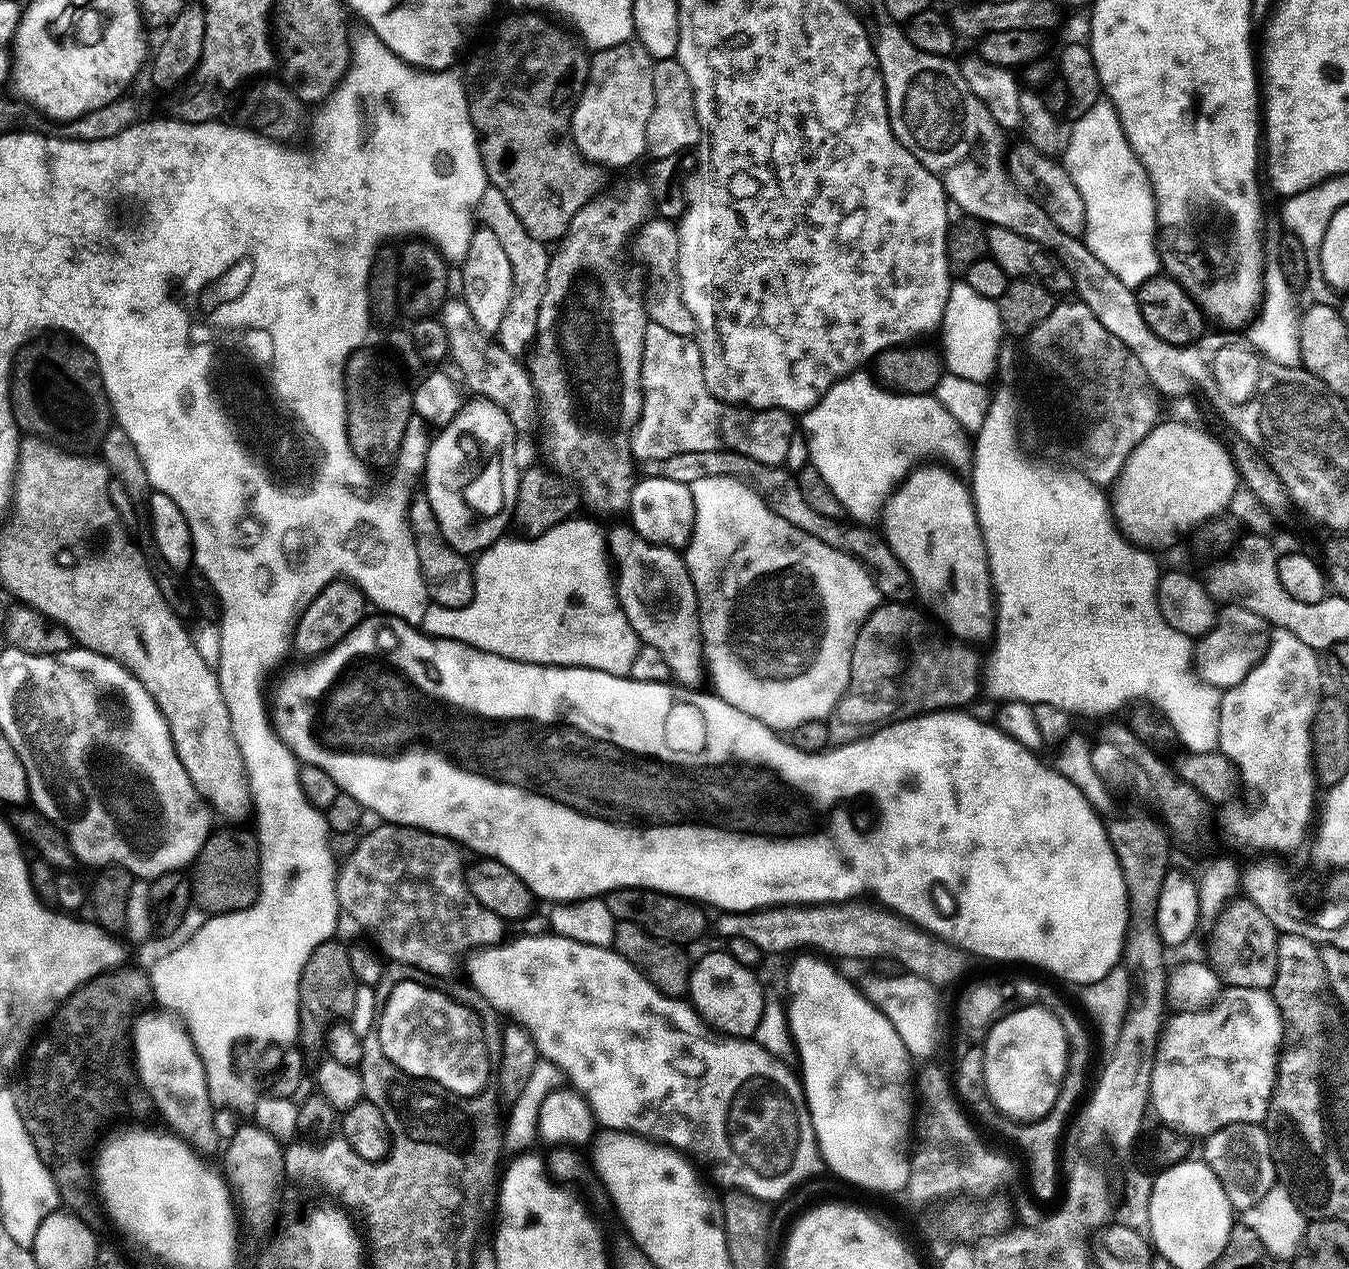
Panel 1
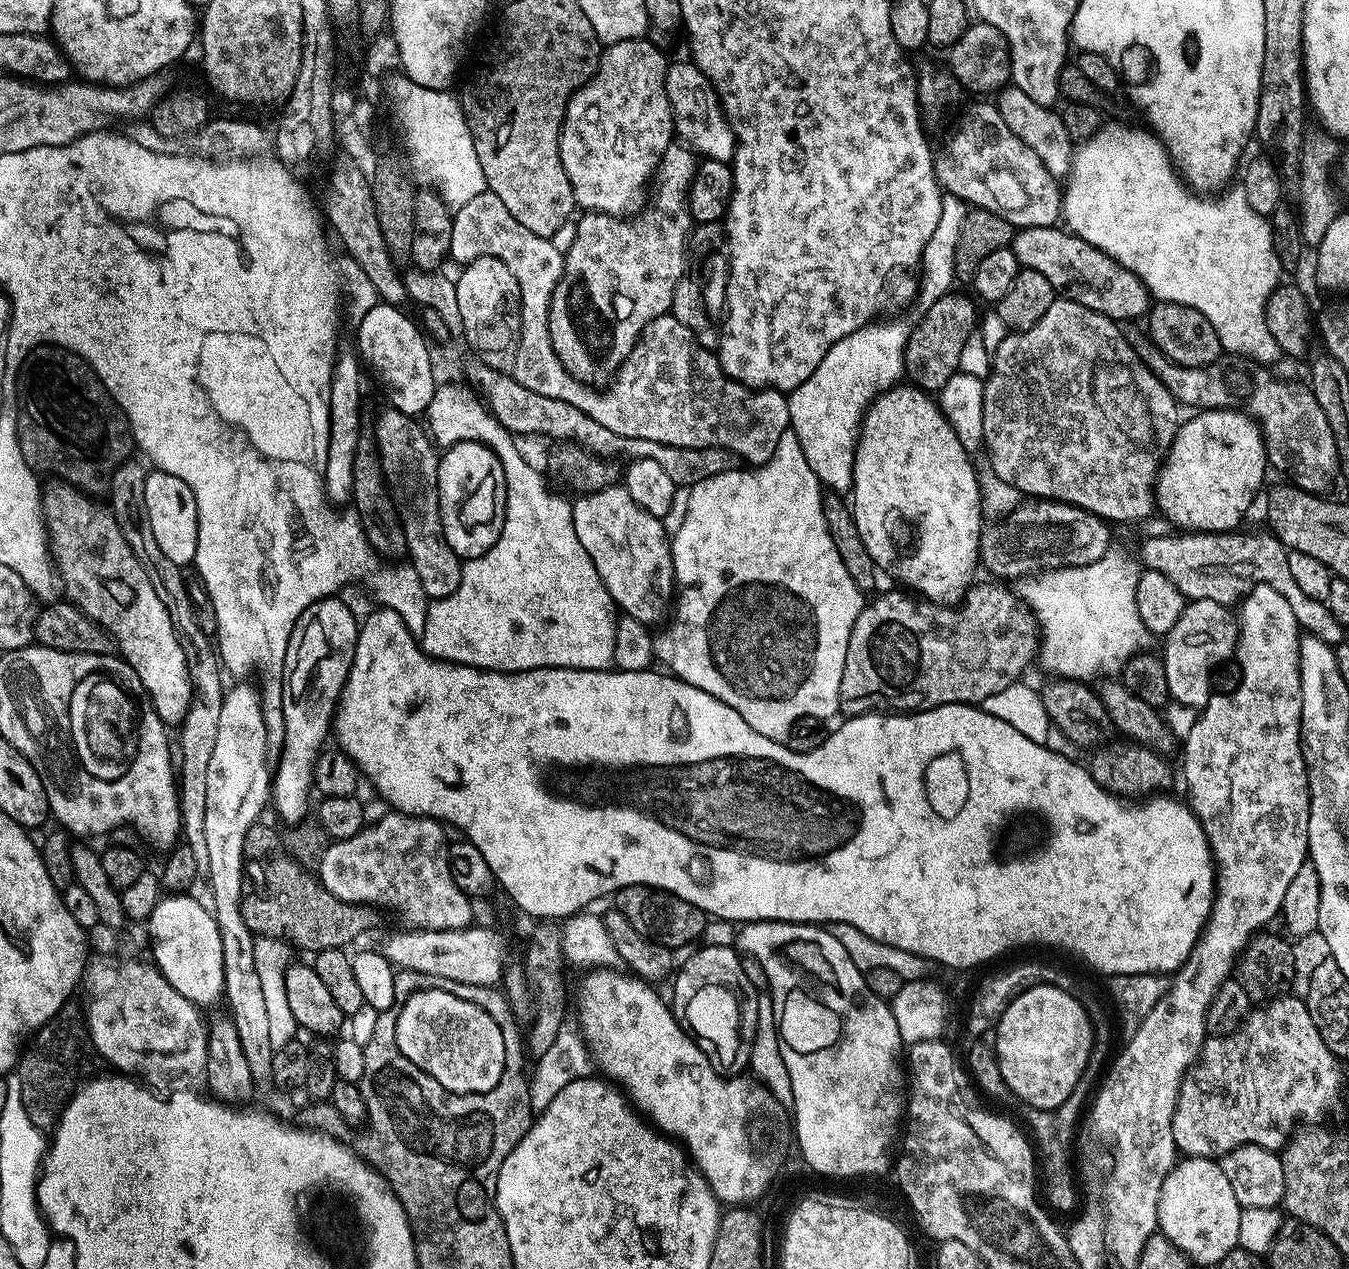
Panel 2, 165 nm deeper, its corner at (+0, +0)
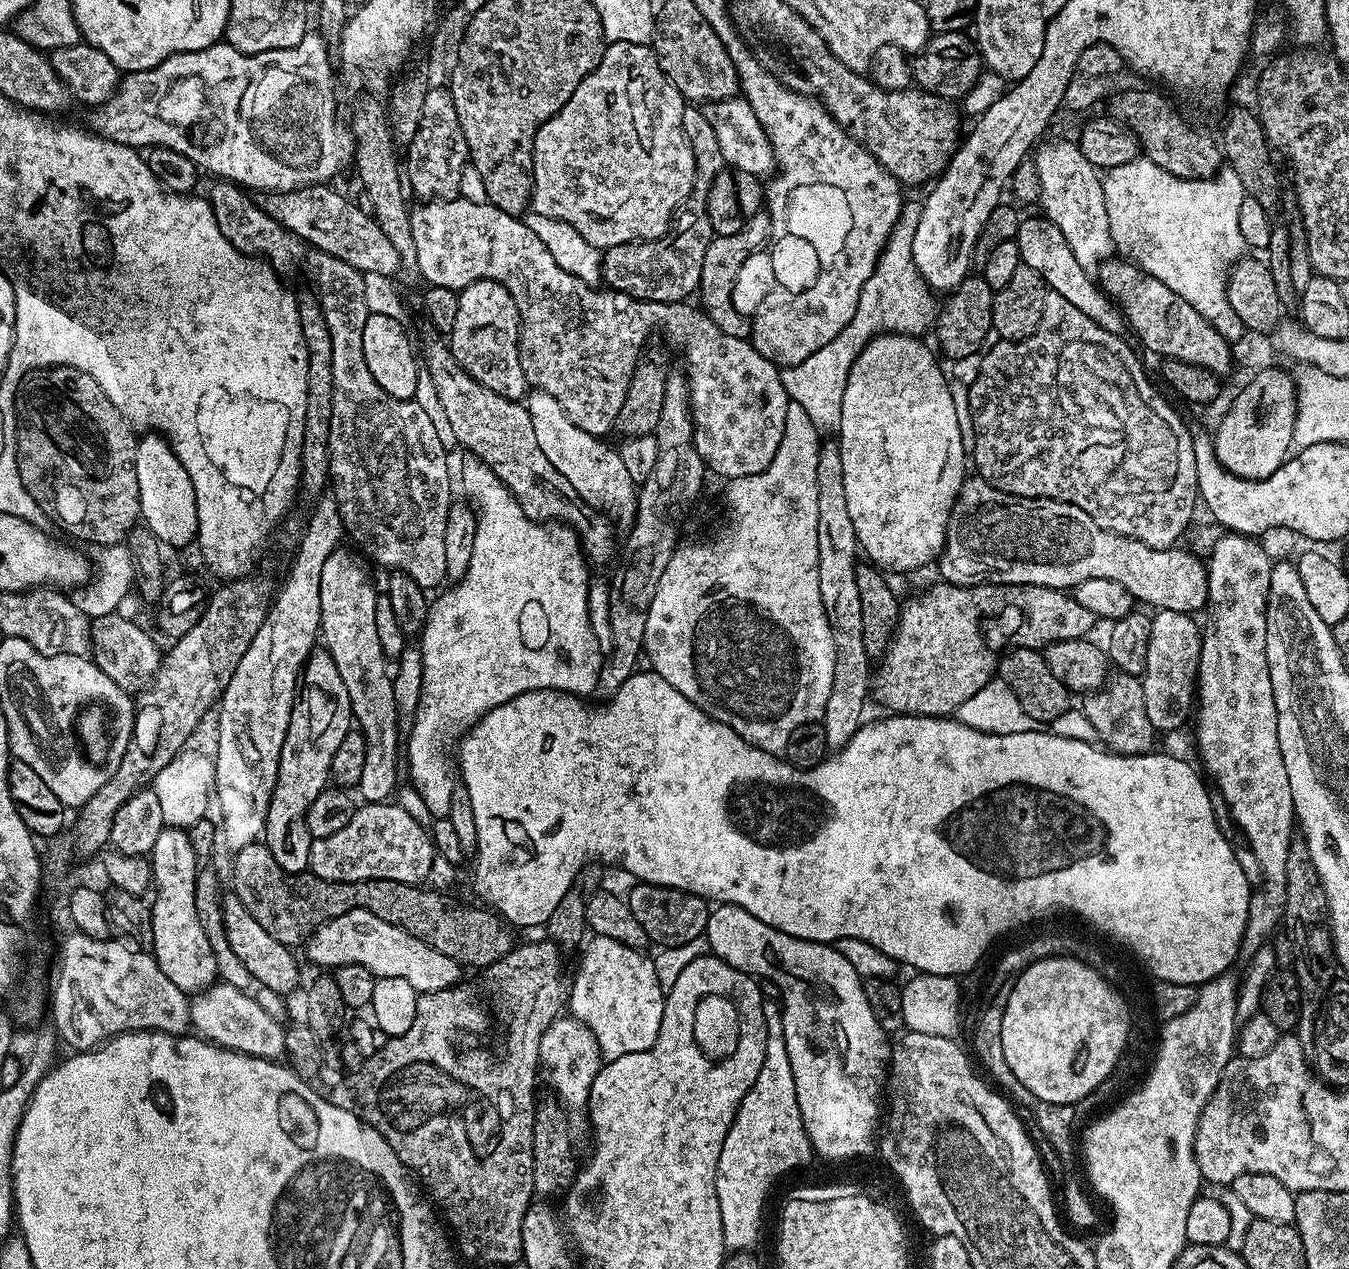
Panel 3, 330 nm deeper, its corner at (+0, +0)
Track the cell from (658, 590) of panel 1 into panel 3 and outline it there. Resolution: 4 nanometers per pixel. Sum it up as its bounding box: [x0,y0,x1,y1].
[526,390,638,525]

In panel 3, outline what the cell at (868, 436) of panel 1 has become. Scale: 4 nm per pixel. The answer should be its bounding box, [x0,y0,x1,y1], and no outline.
[780,202,938,433]

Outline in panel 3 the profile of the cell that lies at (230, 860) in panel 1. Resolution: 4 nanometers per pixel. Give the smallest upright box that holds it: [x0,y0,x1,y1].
[231,842,513,970]

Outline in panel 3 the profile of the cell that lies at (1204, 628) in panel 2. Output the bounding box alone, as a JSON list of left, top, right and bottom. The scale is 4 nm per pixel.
[1142,609,1201,733]

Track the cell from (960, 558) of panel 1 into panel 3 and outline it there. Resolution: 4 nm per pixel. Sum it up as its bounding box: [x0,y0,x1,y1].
[838,334,966,574]

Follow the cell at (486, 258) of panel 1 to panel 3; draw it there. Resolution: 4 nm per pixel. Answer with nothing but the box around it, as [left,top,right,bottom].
[450,280,530,401]

